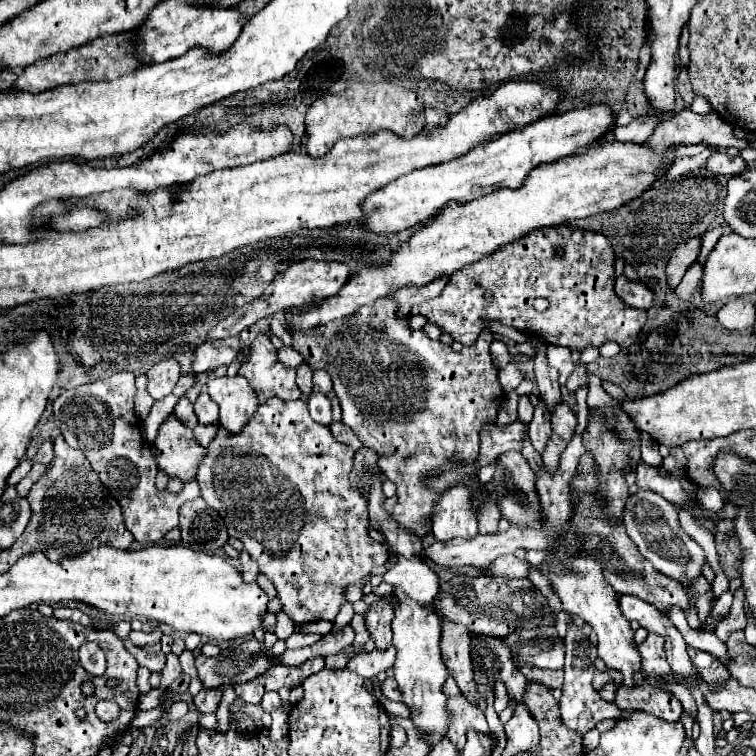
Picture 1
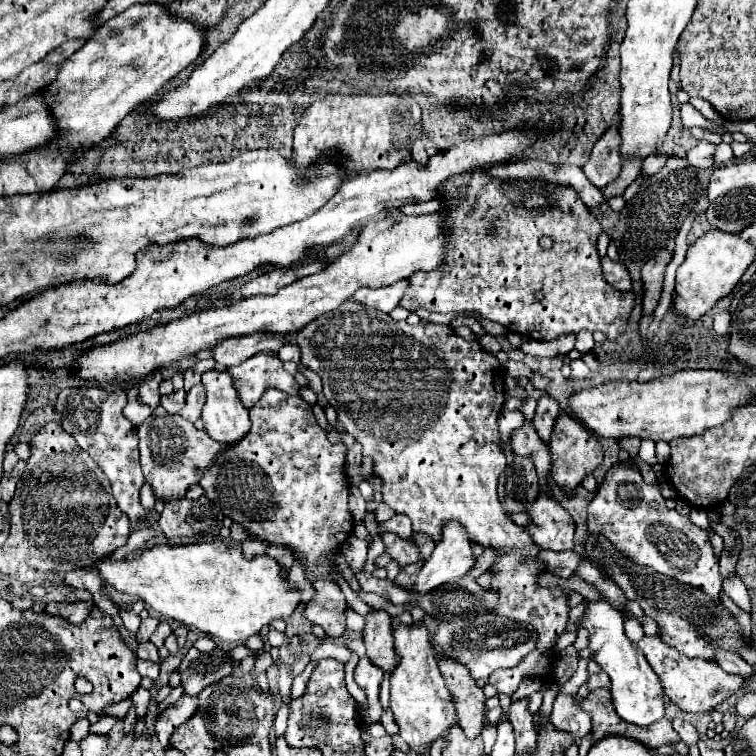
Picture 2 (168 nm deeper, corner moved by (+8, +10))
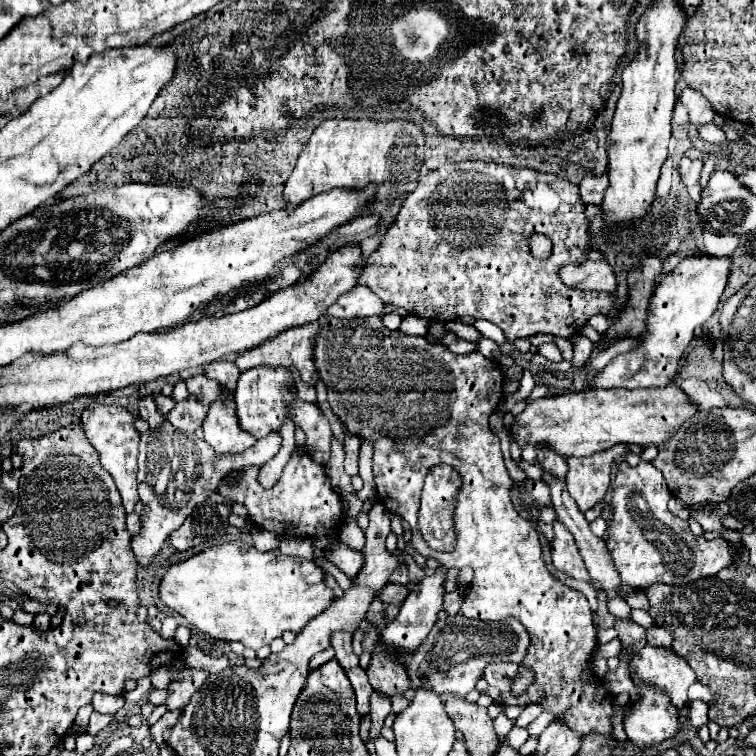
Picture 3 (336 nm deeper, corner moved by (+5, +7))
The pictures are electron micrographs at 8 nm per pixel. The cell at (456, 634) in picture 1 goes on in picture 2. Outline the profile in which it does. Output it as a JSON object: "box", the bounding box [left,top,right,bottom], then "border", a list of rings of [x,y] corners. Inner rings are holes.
{"box":[439,659,485,739],"border":[[[451,659],[439,661],[439,671],[445,679],[449,693],[453,695],[457,721],[461,723],[461,729],[469,739],[479,737],[483,729],[483,707],[485,707],[485,695],[481,687],[477,687],[477,683],[471,679],[469,669],[465,669],[465,665],[459,665],[457,661]]]}

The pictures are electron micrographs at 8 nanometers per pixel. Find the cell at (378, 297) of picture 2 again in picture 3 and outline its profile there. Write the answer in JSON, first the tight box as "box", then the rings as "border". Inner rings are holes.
{"box":[328,286,384,318],"border":[[[356,286],[348,296],[340,296],[332,308],[328,308],[328,316],[336,318],[362,318],[362,316],[382,316],[384,302],[368,290],[368,286]]]}

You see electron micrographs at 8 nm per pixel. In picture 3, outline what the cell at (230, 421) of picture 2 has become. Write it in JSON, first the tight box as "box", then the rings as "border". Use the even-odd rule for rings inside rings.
{"box":[202,386,256,452],"border":[[[220,386],[220,398],[212,402],[208,408],[208,416],[202,424],[204,440],[218,452],[244,452],[250,448],[256,438],[240,428],[238,416],[236,416],[236,402],[234,396]]]}

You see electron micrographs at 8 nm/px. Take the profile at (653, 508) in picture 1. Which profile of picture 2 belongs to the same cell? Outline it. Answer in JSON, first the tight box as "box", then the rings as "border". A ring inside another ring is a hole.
{"box":[587,461,723,601],"border":[[[619,461],[605,473],[601,489],[589,503],[587,525],[589,533],[605,535],[633,563],[651,567],[679,583],[699,587],[711,601],[719,597],[723,577],[719,573],[719,559],[711,547],[709,533],[695,527],[689,517],[681,517],[677,511],[667,509],[659,483],[647,485],[629,461]]]}

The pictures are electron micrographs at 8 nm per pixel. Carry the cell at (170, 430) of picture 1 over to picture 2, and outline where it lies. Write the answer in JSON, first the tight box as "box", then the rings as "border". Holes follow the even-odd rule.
{"box":[137,407,229,503],"border":[[[157,407],[153,415],[137,429],[137,435],[145,483],[151,485],[155,499],[163,503],[185,499],[189,487],[199,483],[203,471],[209,469],[209,465],[213,465],[217,455],[229,449],[213,441],[205,431],[195,429],[195,425],[185,421],[181,415],[169,415],[161,407]]]}

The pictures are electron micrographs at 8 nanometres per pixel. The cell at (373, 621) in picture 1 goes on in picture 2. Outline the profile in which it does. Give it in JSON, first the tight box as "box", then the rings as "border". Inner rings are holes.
{"box":[363,611,397,673],"border":[[[373,611],[365,619],[367,623],[363,629],[363,641],[367,647],[367,657],[379,669],[391,673],[393,665],[397,665],[397,653],[393,653],[391,617],[385,611]]]}

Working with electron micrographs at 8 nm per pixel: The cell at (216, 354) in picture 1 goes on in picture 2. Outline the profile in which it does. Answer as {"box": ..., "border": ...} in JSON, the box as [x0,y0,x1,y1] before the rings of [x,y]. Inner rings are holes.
{"box":[213,333,293,367],"border":[[[255,333],[253,337],[231,337],[225,339],[221,345],[213,347],[213,359],[217,363],[223,363],[227,367],[239,365],[247,361],[249,357],[271,351],[277,353],[285,343],[291,343],[293,337],[273,337],[273,333]]]}

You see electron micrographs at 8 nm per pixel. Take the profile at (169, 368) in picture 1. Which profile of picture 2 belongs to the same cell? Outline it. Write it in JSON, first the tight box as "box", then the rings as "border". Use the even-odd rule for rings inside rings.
{"box":[139,371,163,411],"border":[[[153,371],[145,381],[141,381],[139,385],[139,401],[147,407],[151,407],[151,411],[155,411],[159,407],[159,383],[163,381],[161,371]]]}

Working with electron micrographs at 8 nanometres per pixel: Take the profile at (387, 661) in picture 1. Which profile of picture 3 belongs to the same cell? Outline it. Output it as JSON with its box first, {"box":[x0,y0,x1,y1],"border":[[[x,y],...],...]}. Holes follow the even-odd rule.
{"box":[370,692,392,738],"border":[[[372,692],[370,698],[370,716],[372,716],[372,728],[370,728],[370,738],[380,736],[380,730],[384,726],[384,718],[392,712],[392,704],[390,698],[380,694],[380,692]]]}

